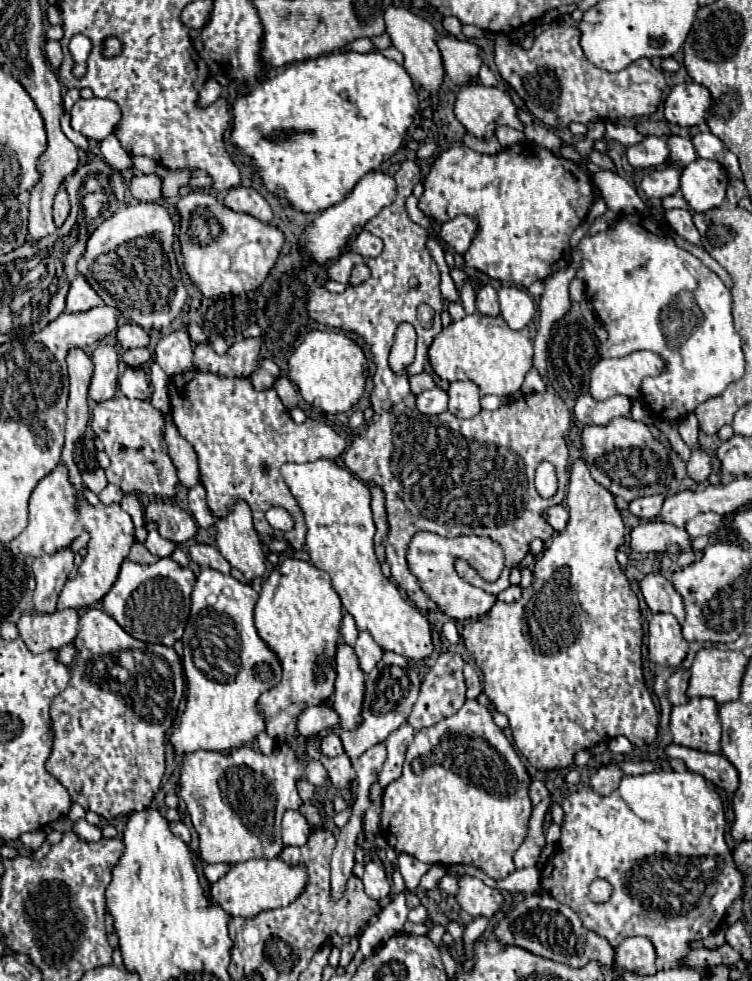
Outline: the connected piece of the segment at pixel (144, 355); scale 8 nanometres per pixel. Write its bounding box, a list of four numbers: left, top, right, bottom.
[122,348,150,368]

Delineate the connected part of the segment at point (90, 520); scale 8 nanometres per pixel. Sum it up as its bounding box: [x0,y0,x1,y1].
[10,462,134,610]

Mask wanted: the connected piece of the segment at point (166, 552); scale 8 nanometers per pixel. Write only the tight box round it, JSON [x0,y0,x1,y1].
[146,530,178,558]

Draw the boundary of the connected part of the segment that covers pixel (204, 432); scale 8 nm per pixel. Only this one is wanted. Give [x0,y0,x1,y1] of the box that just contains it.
[170,368,346,550]

